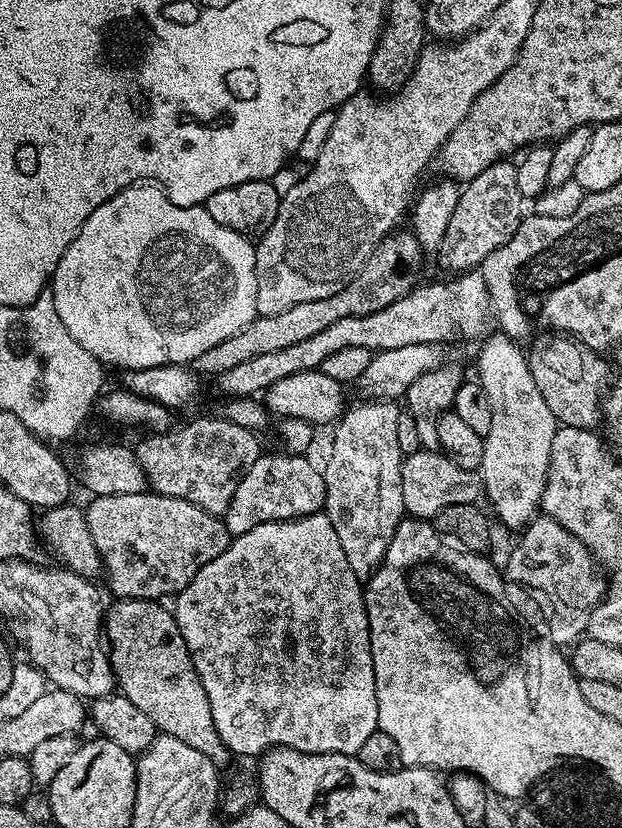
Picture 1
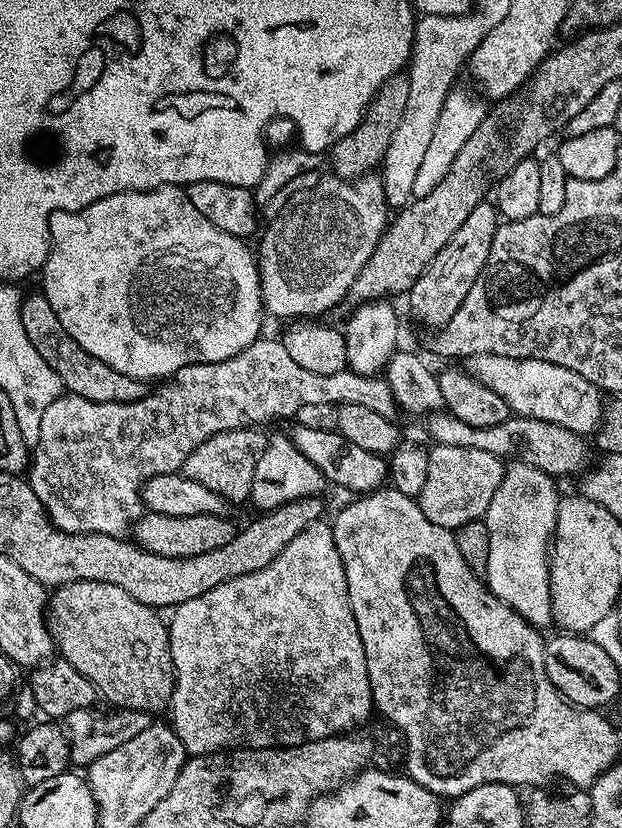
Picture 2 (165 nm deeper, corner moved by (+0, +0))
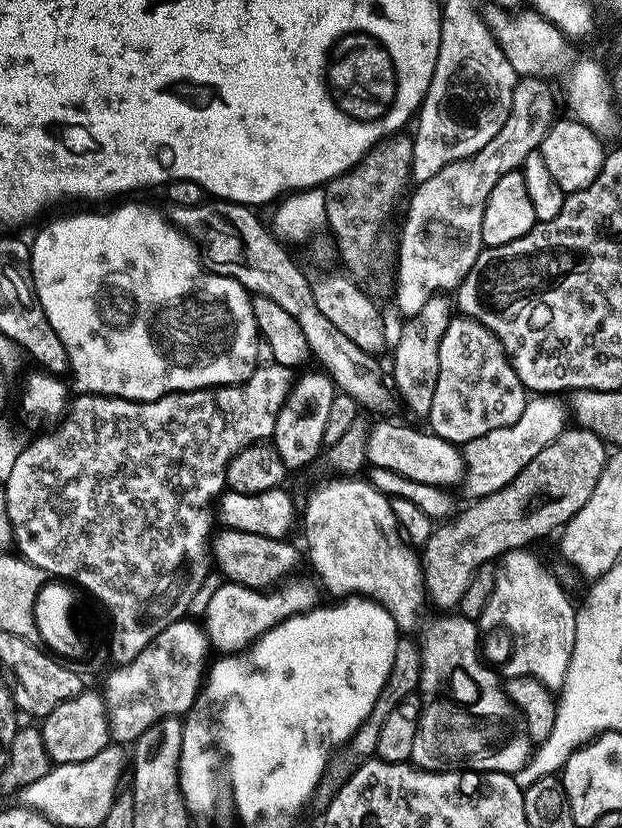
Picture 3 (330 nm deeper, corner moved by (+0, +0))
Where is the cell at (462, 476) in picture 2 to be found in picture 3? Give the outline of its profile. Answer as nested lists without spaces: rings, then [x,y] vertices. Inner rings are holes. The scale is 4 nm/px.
[[[536,394],[529,399],[528,405],[522,410],[522,418],[510,426],[502,426],[502,430],[490,430],[482,438],[474,438],[469,444],[463,445],[464,477],[462,487],[468,498],[479,498],[494,494],[494,490],[502,490],[526,467],[558,434],[566,427],[566,408],[559,404],[552,394]]]

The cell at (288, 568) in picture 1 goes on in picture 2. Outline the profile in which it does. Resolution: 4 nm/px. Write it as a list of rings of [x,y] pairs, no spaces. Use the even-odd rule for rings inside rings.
[[[317,522],[310,526],[306,526],[306,530],[302,530],[302,534],[298,534],[298,536],[282,550],[282,554],[278,554],[278,558],[274,558],[274,562],[270,562],[270,566],[262,566],[262,570],[254,570],[250,574],[231,576],[228,580],[222,582],[220,586],[214,586],[214,590],[206,590],[206,594],[198,594],[198,598],[190,598],[190,602],[182,602],[176,605],[171,616],[172,620],[169,619],[167,621],[168,641],[170,642],[170,658],[172,659],[172,672],[176,675],[176,685],[172,688],[172,699],[170,701],[170,713],[172,712],[170,727],[172,731],[175,732],[176,737],[182,742],[185,753],[187,753],[189,757],[210,755],[221,750],[231,749],[233,746],[243,746],[246,748],[292,747],[295,744],[306,743],[308,740],[318,740],[330,738],[331,736],[338,736],[343,733],[350,733],[353,730],[359,729],[361,727],[360,723],[362,723],[368,715],[373,715],[374,705],[372,702],[372,691],[370,690],[370,674],[366,670],[366,650],[362,646],[362,638],[358,634],[358,622],[354,622],[354,610],[350,610],[350,598],[346,590],[346,570],[342,566],[342,558],[338,554],[338,546],[334,542],[331,523]]]

